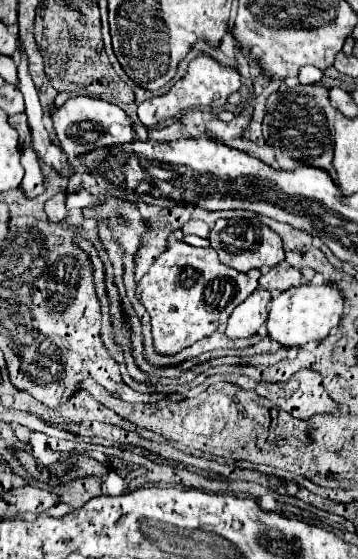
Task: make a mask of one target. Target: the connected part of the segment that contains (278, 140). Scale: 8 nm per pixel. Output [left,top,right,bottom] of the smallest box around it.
[263,85,335,179]

